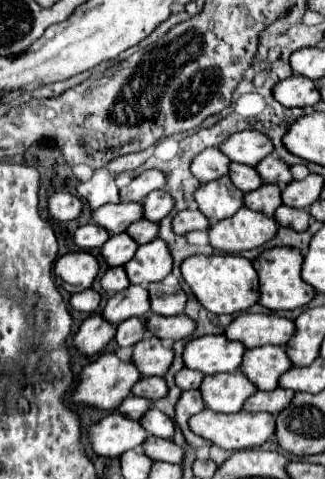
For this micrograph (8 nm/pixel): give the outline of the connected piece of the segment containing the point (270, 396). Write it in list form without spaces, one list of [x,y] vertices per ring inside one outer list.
[[[274,389],[274,391],[256,391],[246,403],[244,403],[244,411],[268,411],[278,415],[282,409],[286,409],[286,405],[290,405],[294,397],[294,391],[290,389]]]

